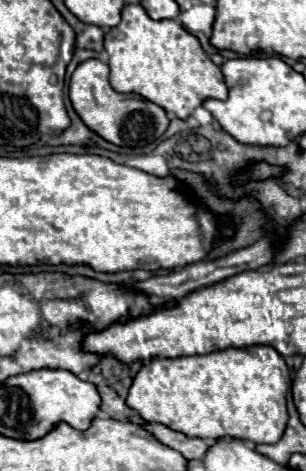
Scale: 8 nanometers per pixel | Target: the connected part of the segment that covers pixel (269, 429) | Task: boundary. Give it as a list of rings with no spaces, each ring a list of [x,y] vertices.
[[[248,346],[248,348],[226,348],[204,356],[182,356],[182,358],[154,358],[144,364],[126,396],[126,406],[136,410],[144,422],[162,424],[170,430],[182,432],[190,438],[202,438],[208,442],[234,438],[250,440],[254,444],[274,444],[284,434],[288,422],[286,392],[290,389],[290,372],[284,358],[272,346]]]

